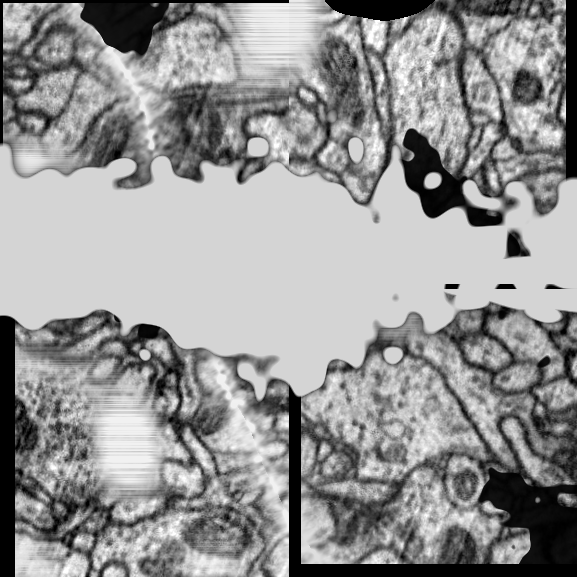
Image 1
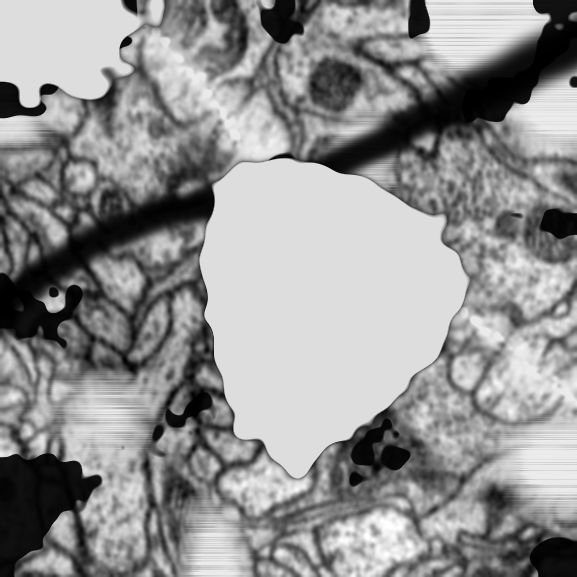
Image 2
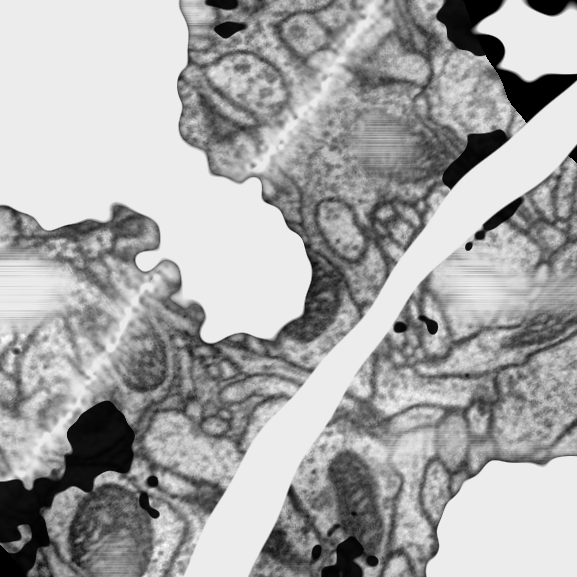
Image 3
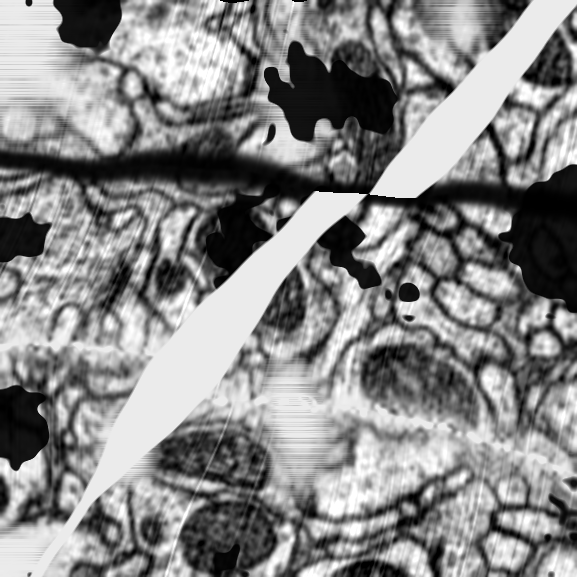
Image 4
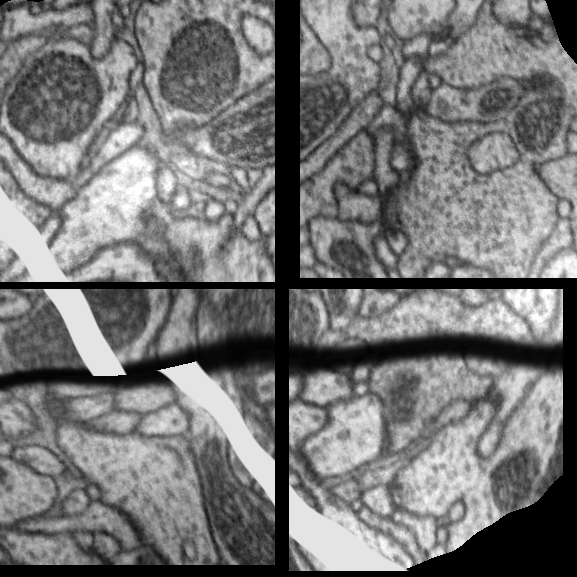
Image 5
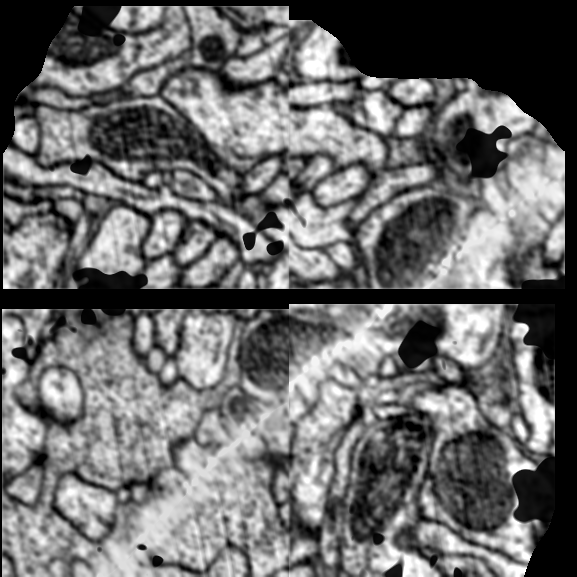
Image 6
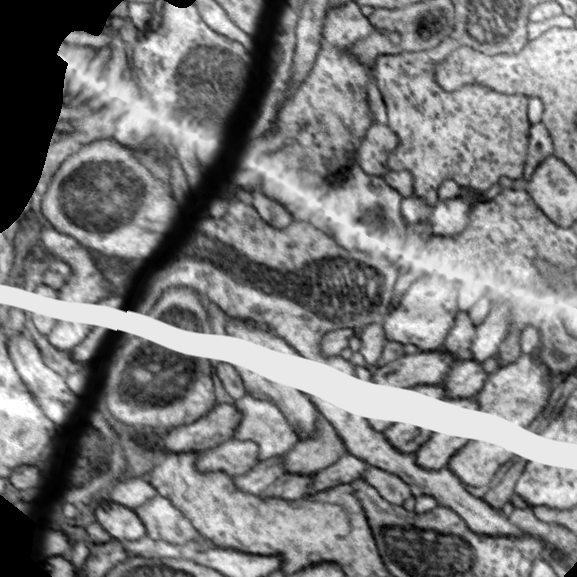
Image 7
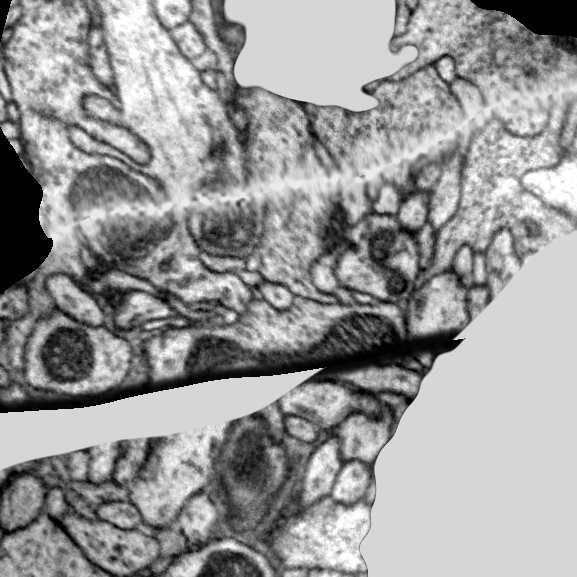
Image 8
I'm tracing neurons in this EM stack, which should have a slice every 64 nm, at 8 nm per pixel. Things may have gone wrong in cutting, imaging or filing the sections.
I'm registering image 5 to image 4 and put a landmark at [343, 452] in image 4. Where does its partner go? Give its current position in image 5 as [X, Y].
[159, 202]

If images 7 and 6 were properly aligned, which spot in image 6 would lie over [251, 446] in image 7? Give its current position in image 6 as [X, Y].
[316, 208]

